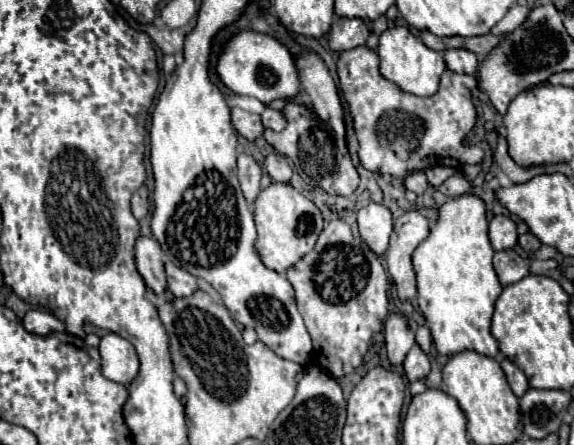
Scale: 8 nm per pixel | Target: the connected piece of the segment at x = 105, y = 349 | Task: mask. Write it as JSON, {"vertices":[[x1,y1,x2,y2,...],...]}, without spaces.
{"vertices":[[117,334,103,336,99,344,99,354,105,378,125,386,133,382,139,372,139,358,135,348,125,338]]}

